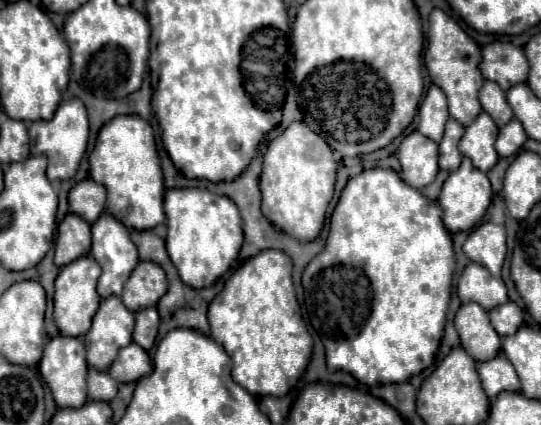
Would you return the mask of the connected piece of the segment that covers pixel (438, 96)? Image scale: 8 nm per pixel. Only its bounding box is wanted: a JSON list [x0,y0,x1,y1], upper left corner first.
[418,85,448,143]

